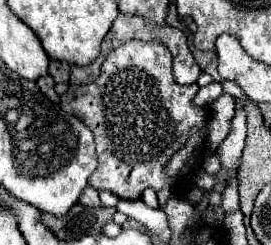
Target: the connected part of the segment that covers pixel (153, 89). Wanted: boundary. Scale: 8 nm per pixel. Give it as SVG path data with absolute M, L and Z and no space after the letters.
M125 42L103 62L95 82L69 86L61 96L61 108L81 118L95 136L97 168L89 186L107 190L125 200L137 200L145 188L169 186L165 168L173 154L185 144L191 128L207 130L211 114L193 106L199 84L181 86L173 78L171 52L157 42Z

